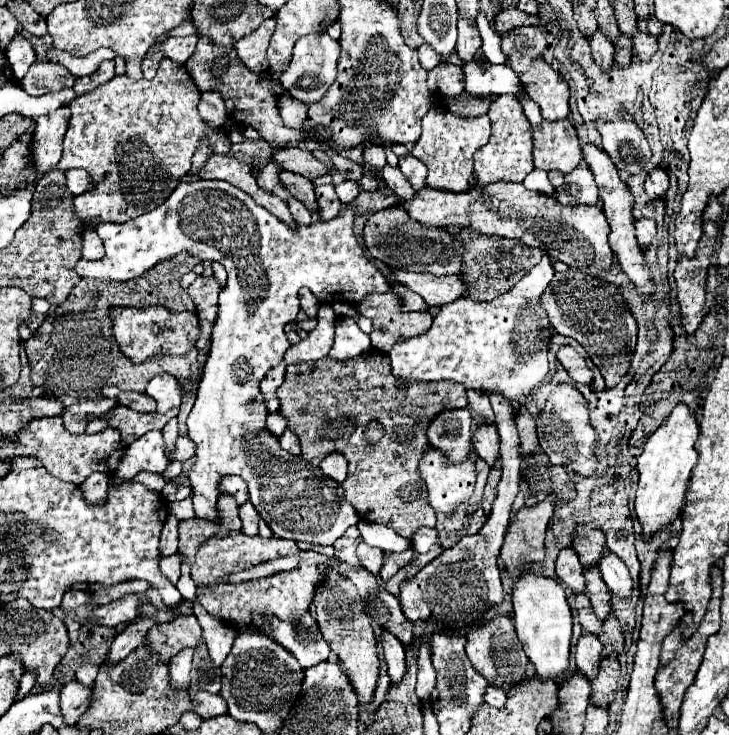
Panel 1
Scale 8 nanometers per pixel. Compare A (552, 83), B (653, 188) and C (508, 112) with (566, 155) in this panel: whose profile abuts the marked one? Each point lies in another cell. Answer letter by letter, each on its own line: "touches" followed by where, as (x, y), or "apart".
A: touches (555, 120)
B: apart
C: touches (532, 147)

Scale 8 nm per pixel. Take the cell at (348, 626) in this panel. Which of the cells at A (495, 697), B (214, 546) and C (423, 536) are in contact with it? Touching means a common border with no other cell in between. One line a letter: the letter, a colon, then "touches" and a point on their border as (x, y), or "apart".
A: apart
B: touches (319, 587)
C: apart

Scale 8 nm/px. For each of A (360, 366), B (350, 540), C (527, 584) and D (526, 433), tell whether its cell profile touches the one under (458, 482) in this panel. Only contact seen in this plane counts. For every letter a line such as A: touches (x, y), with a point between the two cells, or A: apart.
A: touches (425, 482)
B: apart
C: apart
D: apart

